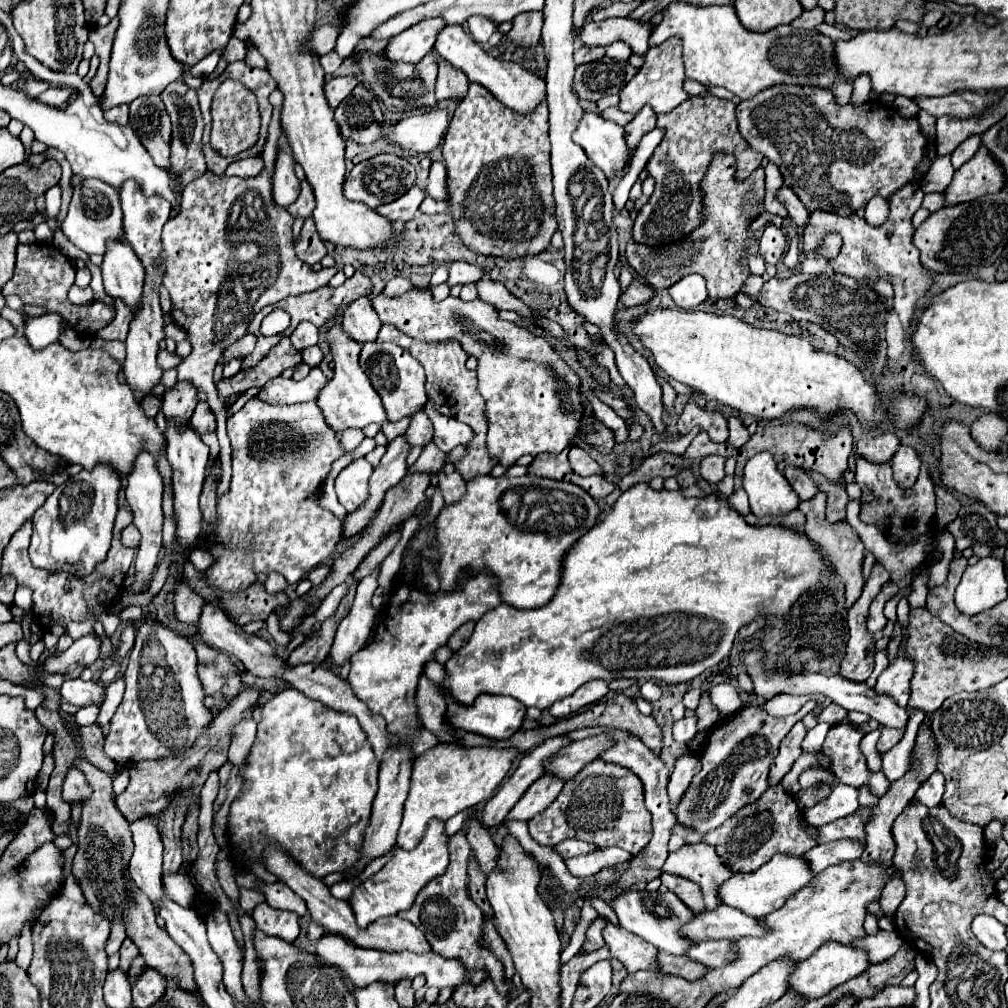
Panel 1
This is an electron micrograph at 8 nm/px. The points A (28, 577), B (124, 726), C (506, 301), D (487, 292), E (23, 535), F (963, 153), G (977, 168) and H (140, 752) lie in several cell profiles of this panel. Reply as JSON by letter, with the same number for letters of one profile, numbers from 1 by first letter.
{"A":1,"B":2,"C":3,"D":3,"E":1,"F":4,"G":5,"H":2}

